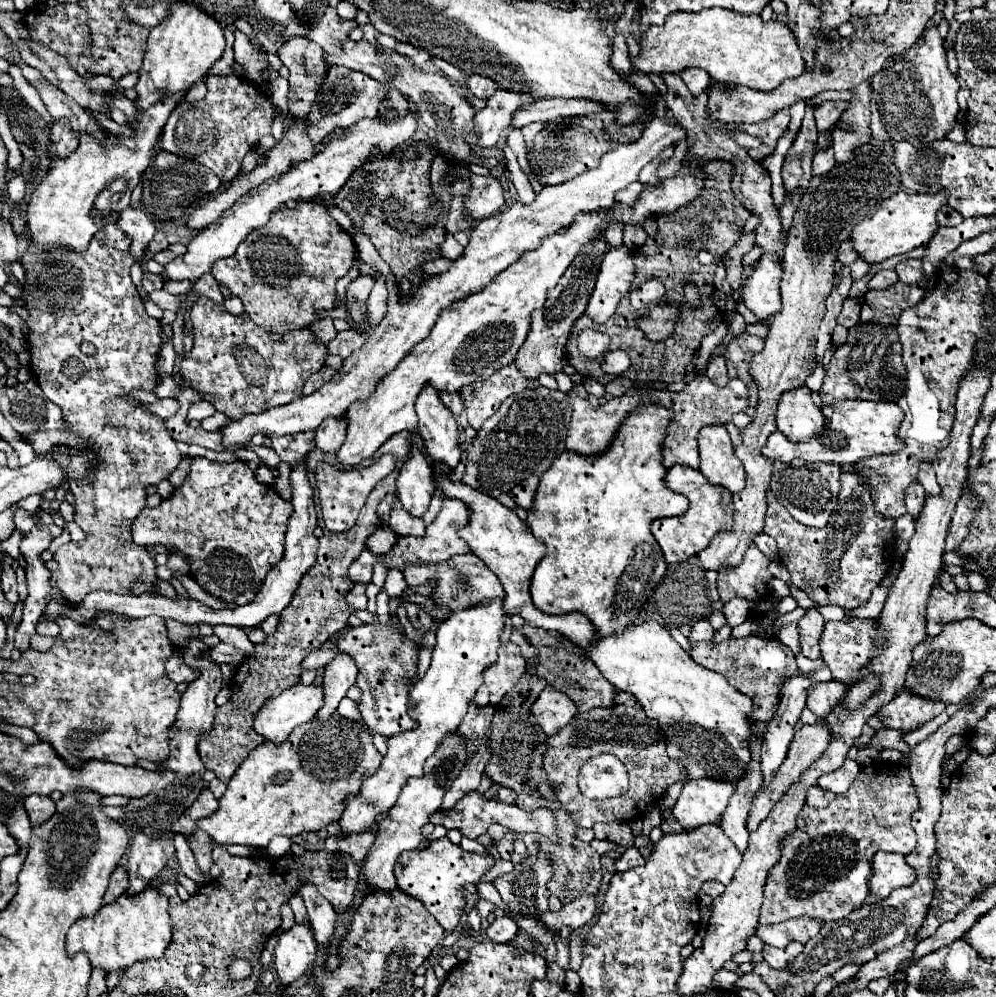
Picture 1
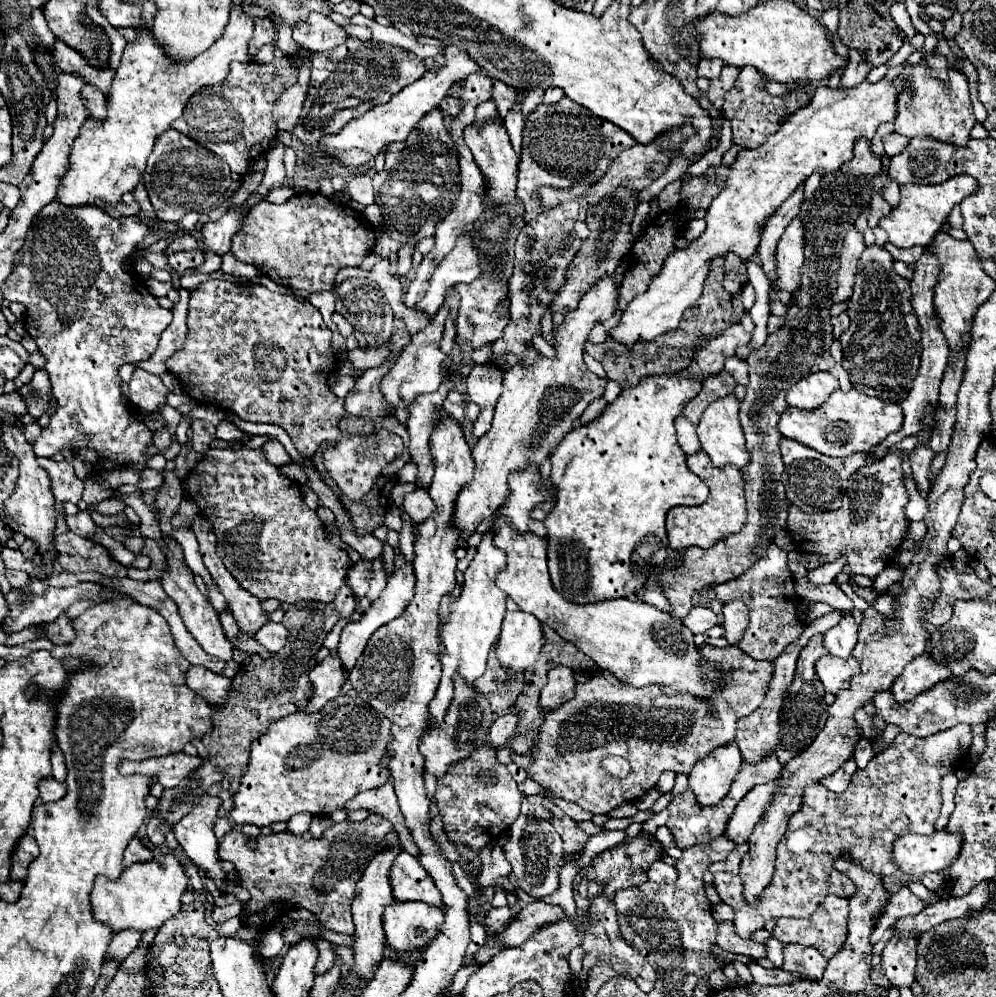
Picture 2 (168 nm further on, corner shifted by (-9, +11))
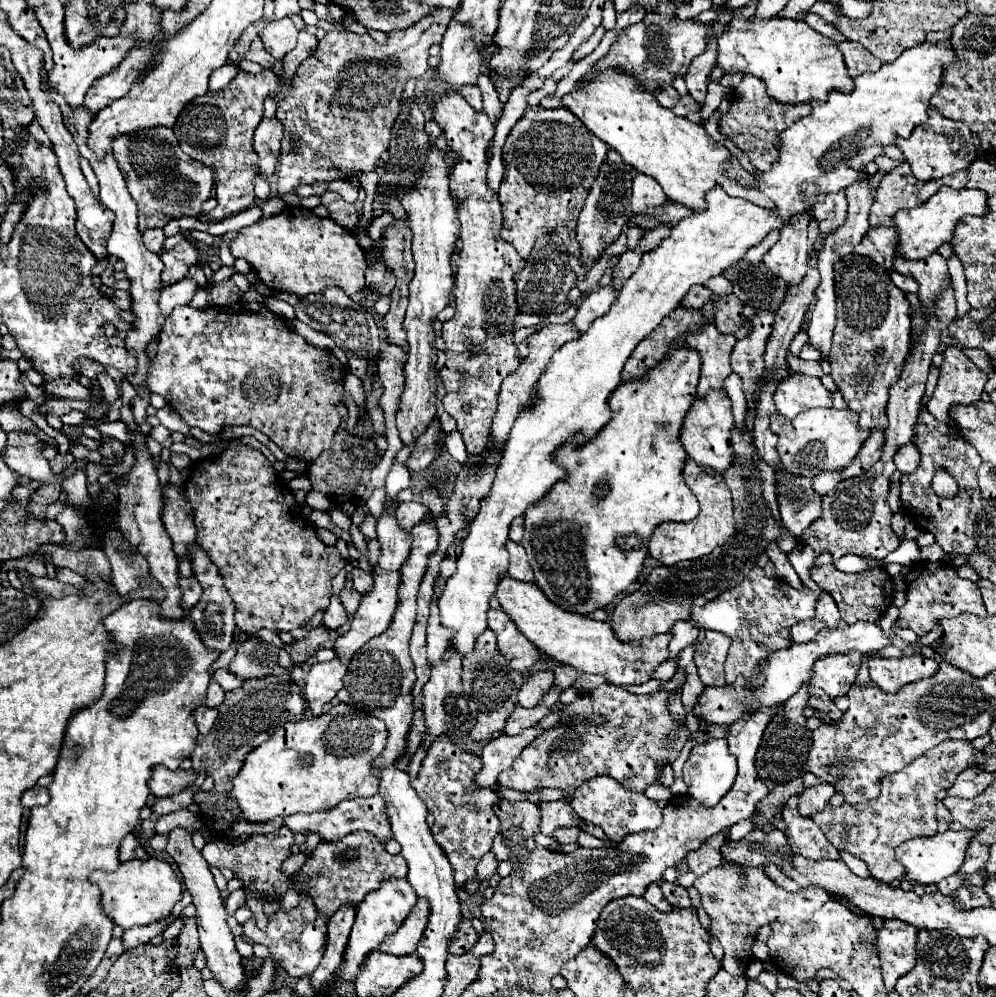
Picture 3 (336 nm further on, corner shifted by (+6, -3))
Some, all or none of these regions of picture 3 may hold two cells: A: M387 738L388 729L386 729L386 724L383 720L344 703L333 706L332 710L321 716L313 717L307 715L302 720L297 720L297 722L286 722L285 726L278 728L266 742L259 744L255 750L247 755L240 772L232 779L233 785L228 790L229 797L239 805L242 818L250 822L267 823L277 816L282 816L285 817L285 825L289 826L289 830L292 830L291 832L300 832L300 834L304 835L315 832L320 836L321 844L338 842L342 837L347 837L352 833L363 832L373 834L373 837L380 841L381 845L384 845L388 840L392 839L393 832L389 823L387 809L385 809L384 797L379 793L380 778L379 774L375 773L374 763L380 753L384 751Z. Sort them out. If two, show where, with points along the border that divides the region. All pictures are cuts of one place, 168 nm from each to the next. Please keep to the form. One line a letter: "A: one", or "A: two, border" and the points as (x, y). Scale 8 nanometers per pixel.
A: two, border (378, 793), (344, 799), (325, 810), (296, 812), (284, 816)

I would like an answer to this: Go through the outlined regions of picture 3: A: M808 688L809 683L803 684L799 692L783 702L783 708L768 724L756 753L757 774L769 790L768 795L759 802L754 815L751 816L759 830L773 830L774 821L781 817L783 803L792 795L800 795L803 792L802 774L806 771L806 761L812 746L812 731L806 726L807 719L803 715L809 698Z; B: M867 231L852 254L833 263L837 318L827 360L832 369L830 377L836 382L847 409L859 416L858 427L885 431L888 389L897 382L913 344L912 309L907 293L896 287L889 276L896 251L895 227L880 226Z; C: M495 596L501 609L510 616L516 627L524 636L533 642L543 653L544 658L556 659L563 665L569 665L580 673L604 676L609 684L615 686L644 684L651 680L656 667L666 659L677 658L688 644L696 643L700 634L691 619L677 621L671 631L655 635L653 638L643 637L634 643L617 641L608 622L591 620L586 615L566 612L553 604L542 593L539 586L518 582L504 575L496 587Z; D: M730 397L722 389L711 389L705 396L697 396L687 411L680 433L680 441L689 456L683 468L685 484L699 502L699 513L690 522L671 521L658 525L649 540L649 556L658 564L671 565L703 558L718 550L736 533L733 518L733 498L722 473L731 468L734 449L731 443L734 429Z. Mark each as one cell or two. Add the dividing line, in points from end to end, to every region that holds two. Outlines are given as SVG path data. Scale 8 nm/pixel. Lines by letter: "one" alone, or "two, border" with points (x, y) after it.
A: two, border (801, 773), (794, 780), (778, 784), (769, 791)
B: two, border (853, 253), (869, 257), (889, 271)
C: two, border (671, 631), (668, 640), (669, 658)
D: two, border (689, 458), (704, 468), (718, 471), (721, 474)

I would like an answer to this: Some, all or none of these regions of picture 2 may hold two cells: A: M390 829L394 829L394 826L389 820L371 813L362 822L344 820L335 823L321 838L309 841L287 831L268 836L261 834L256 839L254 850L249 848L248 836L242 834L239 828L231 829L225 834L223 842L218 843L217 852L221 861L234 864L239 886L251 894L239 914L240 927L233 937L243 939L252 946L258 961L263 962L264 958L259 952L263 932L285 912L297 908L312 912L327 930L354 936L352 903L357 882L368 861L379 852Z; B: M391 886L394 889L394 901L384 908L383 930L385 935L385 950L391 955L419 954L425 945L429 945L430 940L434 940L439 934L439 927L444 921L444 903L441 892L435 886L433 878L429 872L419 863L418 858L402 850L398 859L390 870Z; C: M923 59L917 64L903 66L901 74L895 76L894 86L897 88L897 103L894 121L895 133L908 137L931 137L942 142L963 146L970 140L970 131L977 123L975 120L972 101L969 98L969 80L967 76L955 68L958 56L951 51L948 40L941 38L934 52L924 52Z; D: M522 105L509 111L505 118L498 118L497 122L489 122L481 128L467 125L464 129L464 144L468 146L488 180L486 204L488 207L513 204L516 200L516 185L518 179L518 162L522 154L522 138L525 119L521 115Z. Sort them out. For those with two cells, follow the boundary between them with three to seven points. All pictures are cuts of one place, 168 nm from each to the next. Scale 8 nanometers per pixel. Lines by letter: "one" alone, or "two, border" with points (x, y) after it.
A: one
B: two, border (394, 900), (419, 900), (442, 909)
C: two, border (933, 52), (941, 54), (947, 62), (946, 79), (938, 79), (923, 58)
D: two, border (502, 119), (501, 122), (506, 130), (511, 147), (520, 156)

